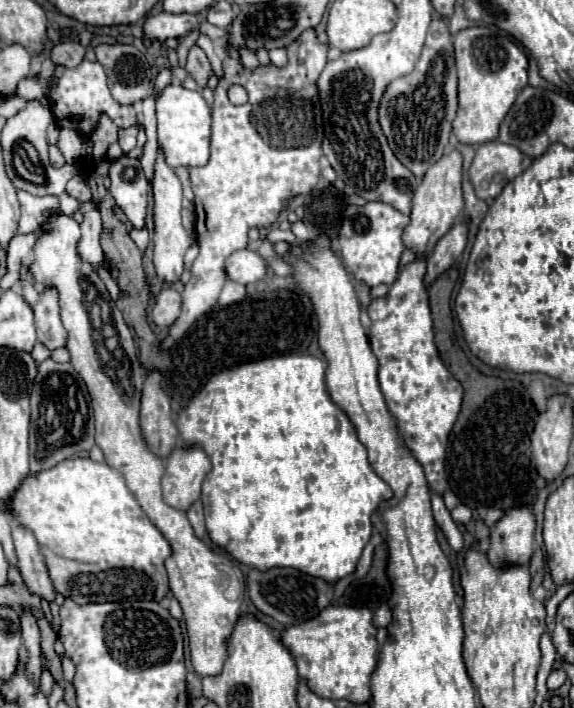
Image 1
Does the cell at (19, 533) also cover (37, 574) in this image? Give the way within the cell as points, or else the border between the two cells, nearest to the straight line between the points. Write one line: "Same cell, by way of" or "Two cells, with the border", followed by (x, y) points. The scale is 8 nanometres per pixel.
Same cell, by way of (33, 576)

